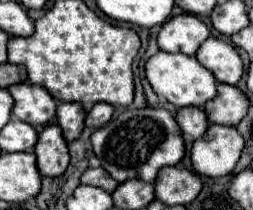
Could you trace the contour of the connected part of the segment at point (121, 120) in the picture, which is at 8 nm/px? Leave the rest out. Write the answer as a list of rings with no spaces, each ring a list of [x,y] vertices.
[[[126,109],[108,125],[92,133],[92,147],[102,167],[116,179],[124,183],[128,179],[154,181],[164,165],[178,165],[186,155],[186,143],[182,131],[172,113],[166,109]]]

